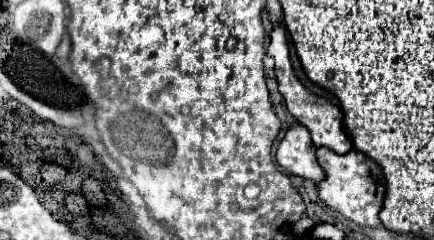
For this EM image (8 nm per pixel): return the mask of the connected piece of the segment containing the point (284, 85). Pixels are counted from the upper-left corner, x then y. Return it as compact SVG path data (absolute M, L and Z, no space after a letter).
M279 25L279 27L273 29L273 33L271 33L271 45L269 45L267 53L275 59L275 75L277 75L277 81L279 81L279 91L285 97L285 105L287 105L289 113L301 125L305 125L309 129L313 145L315 147L329 147L329 149L345 155L351 149L351 139L343 131L343 123L341 123L343 121L343 113L331 101L325 101L323 97L317 97L317 95L309 93L303 87L303 83L295 77L291 61L289 61L289 47L287 47L287 39L285 39L285 33L283 33L283 25Z

